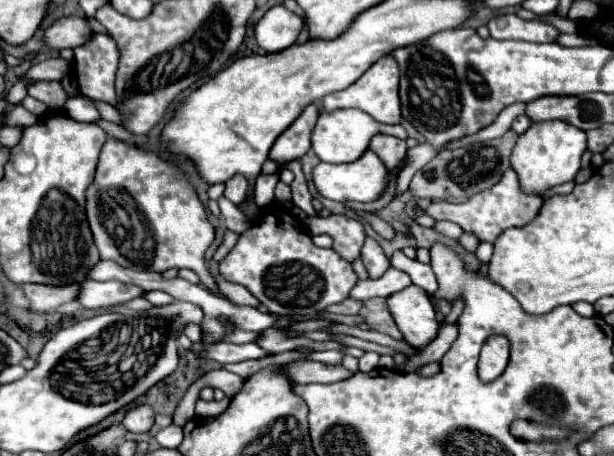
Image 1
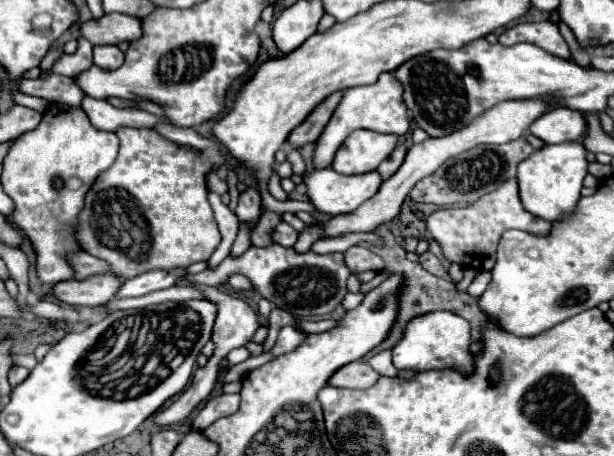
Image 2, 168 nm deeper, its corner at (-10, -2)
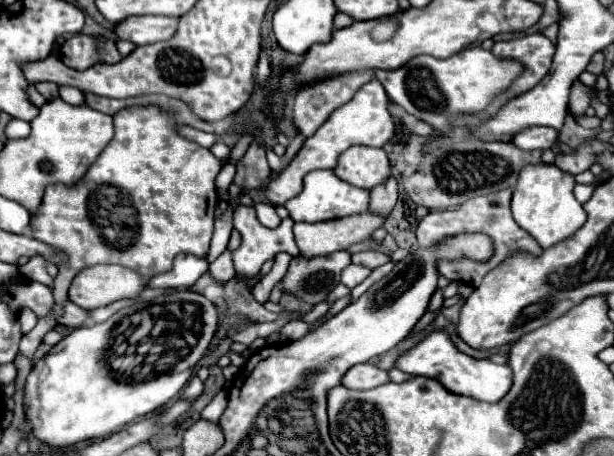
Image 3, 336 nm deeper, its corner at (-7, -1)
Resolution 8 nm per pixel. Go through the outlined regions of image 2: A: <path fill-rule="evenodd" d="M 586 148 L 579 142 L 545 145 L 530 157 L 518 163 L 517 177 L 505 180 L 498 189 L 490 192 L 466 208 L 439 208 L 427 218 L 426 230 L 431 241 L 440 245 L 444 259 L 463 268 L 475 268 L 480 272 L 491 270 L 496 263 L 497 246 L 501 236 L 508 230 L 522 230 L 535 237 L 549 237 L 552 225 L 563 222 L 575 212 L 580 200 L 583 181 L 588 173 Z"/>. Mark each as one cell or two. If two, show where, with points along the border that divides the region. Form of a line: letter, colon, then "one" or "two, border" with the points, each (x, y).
A: two, border (517, 177), (518, 196), (522, 207), (532, 215), (542, 217), (551, 225)

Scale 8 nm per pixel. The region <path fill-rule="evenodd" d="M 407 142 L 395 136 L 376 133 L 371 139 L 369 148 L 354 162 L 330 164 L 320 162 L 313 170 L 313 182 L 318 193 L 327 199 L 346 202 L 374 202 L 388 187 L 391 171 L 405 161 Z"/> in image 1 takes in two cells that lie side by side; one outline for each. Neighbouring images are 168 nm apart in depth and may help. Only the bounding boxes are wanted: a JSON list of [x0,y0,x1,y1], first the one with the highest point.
[[369,133,407,171],[313,147,392,203]]

